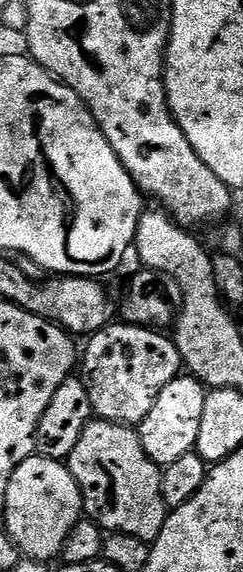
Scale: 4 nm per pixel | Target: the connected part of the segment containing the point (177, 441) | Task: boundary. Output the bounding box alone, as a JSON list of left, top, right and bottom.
[137,374,208,466]

